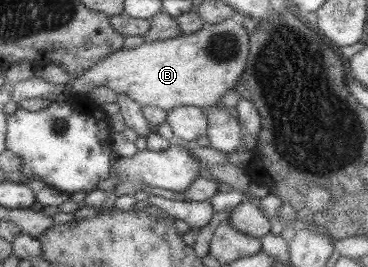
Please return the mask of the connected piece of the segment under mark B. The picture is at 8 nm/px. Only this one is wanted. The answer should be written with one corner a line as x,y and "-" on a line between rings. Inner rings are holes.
228,18
213,24
204,23
194,33
143,42
134,48
122,47
96,61
89,70
71,80
68,87
72,94
86,95
94,87
108,87
141,107
152,105
166,112
179,106
212,108
226,102
226,93
239,82
248,52
246,28

